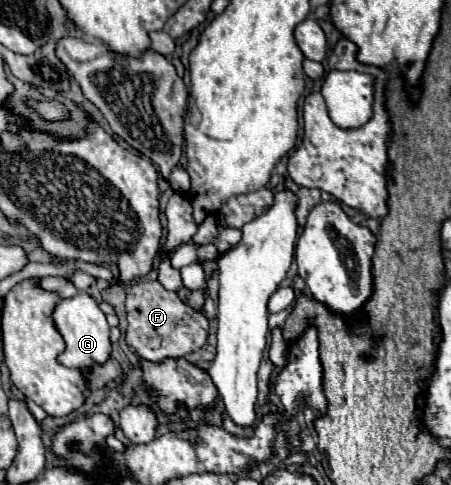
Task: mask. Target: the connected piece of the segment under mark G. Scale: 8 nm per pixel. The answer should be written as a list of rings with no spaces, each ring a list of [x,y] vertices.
[[[81,291],[73,299],[61,299],[53,311],[53,319],[55,319],[59,333],[65,339],[65,351],[57,357],[61,365],[85,371],[85,369],[91,369],[91,367],[97,367],[109,361],[111,357],[109,323],[105,319],[105,313],[97,307],[97,301],[91,295]]]

